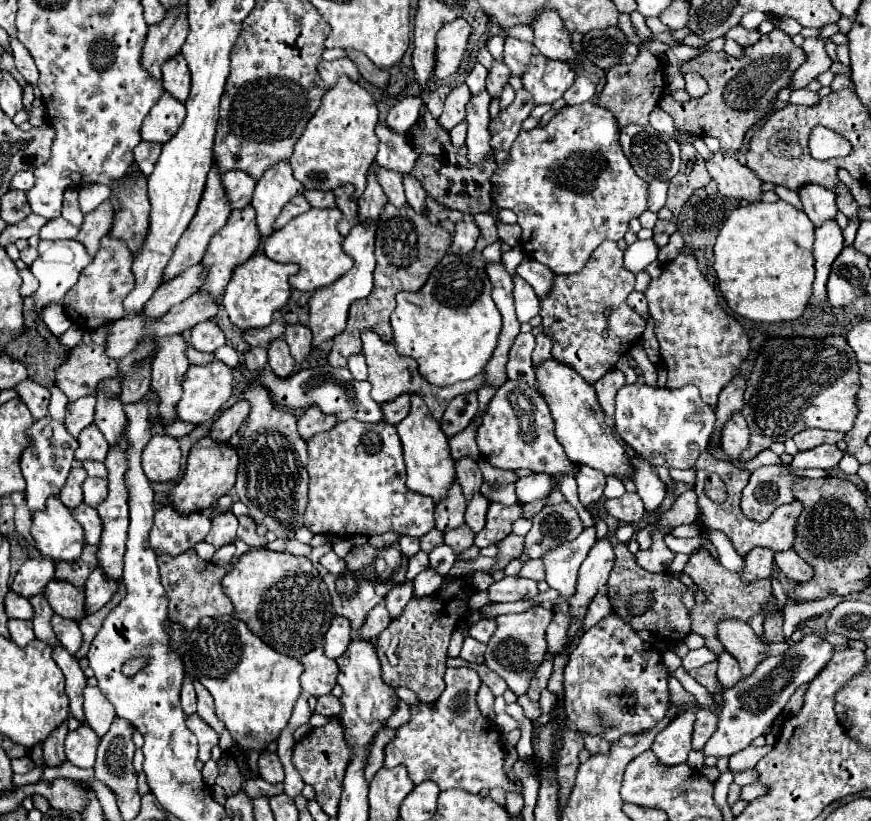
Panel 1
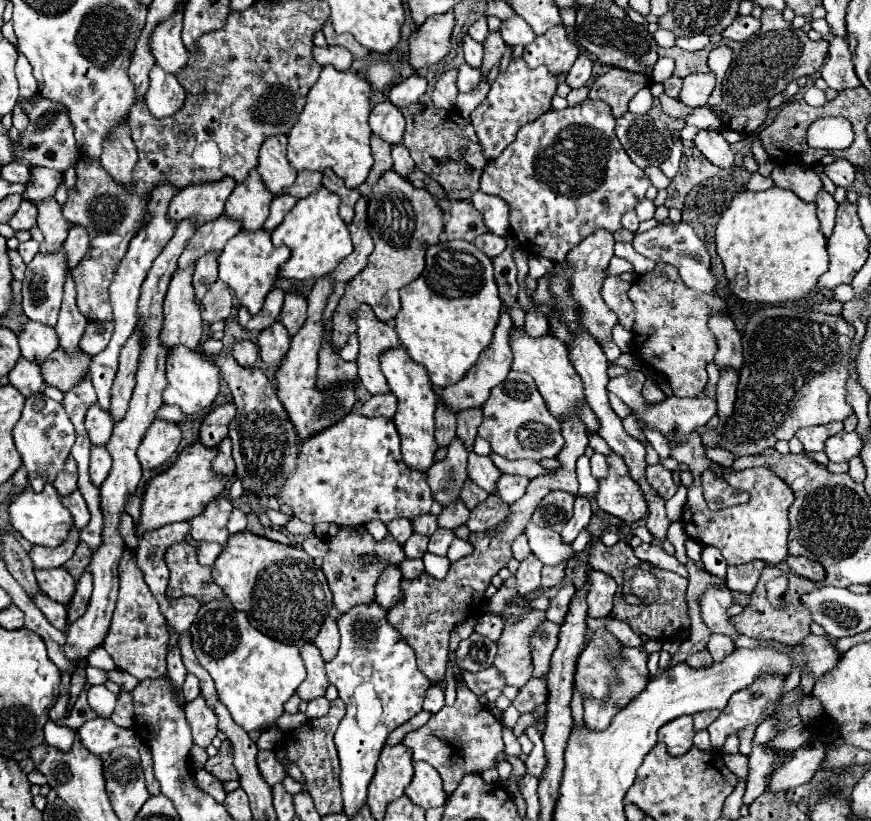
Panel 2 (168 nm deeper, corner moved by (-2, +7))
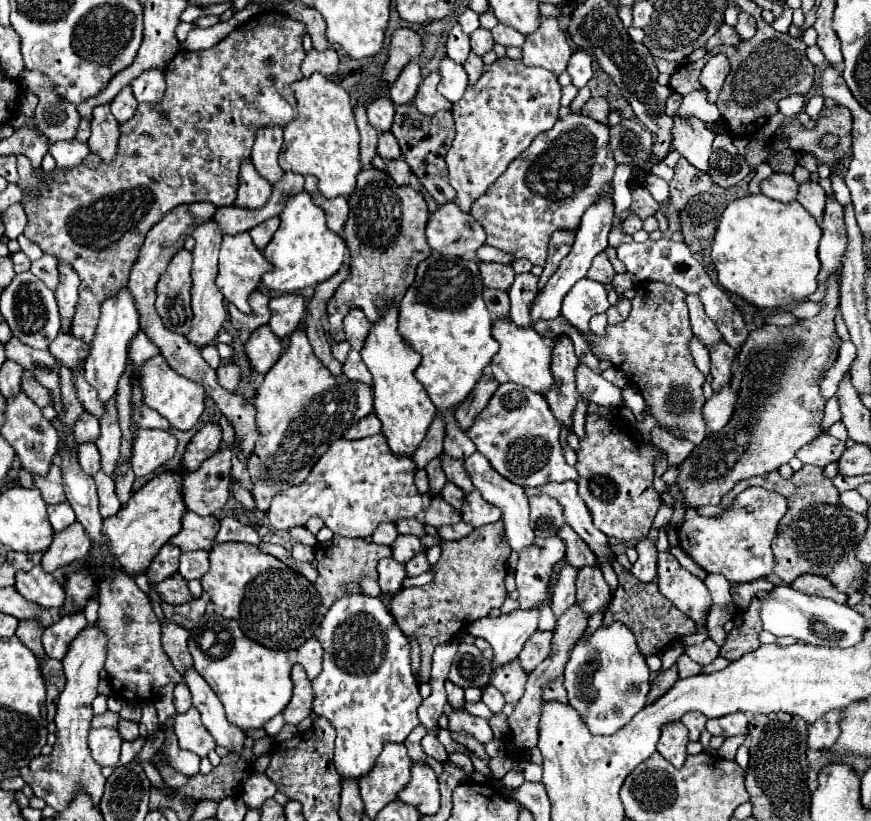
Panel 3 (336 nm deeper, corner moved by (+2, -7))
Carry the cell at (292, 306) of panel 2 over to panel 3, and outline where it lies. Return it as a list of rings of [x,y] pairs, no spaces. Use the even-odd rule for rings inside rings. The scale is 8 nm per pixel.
[[[284,294],[284,296],[272,298],[270,310],[272,310],[270,328],[278,338],[290,336],[306,316],[304,298],[298,294]]]

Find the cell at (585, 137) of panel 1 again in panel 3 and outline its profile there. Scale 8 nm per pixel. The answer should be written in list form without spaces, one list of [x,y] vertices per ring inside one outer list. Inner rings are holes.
[[[568,114],[560,118],[552,130],[534,138],[534,142],[506,168],[506,174],[502,174],[502,178],[498,178],[498,182],[494,182],[494,186],[482,194],[482,198],[474,200],[470,214],[486,230],[486,244],[512,254],[516,260],[528,258],[532,264],[544,266],[552,234],[558,230],[576,230],[580,226],[582,214],[592,202],[606,194],[614,196],[614,170],[616,162],[608,146],[608,126],[582,114]]]

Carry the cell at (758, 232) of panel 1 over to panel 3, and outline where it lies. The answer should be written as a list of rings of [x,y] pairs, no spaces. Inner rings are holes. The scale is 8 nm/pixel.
[[[764,194],[738,198],[724,210],[712,240],[718,282],[730,294],[758,308],[794,306],[816,290],[820,238],[822,228],[800,202],[784,204]]]

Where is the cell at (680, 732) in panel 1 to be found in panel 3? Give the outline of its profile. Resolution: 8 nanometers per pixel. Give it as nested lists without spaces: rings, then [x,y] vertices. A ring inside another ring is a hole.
[[[668,724],[662,728],[662,736],[658,740],[658,752],[674,766],[682,768],[684,760],[688,756],[688,730],[684,724]]]

